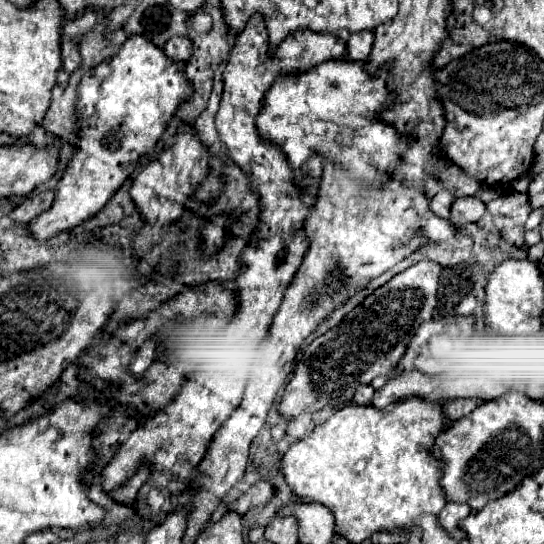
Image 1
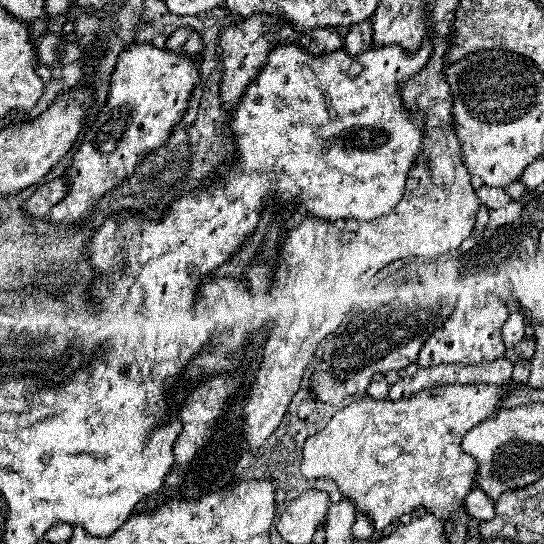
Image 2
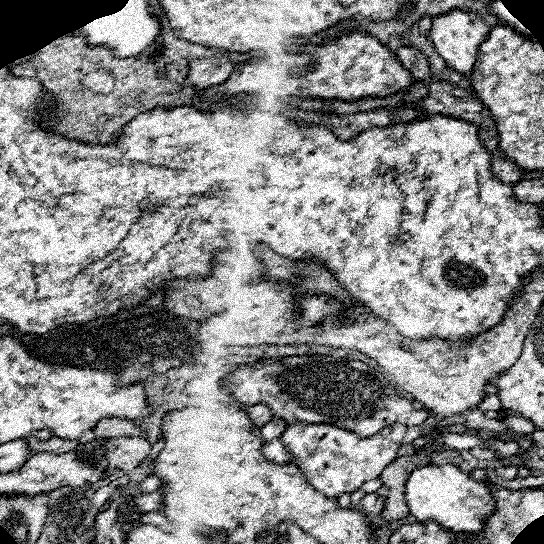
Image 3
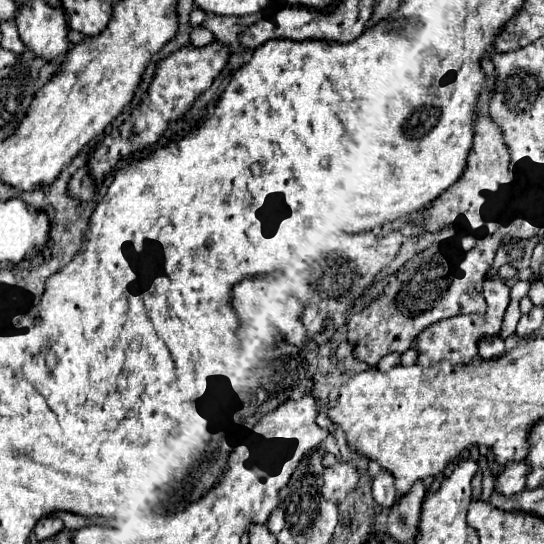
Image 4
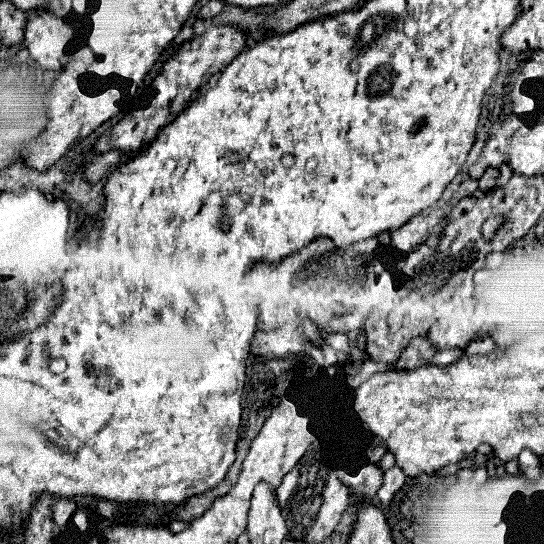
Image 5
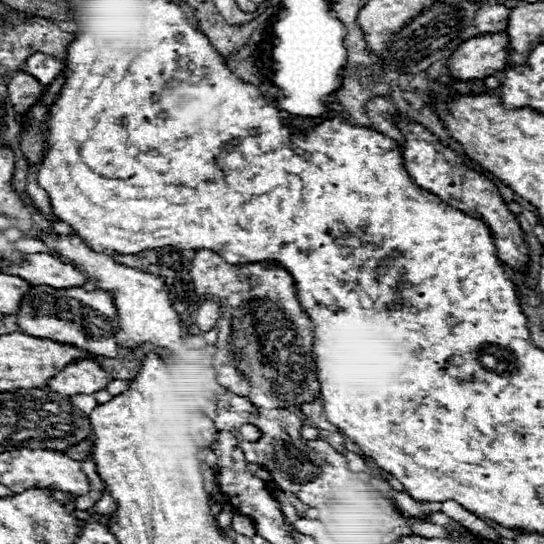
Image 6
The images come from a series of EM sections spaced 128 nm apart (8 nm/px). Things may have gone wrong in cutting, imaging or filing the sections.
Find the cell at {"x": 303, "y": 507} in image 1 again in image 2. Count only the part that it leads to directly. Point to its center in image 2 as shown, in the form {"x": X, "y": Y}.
{"x": 342, "y": 516}

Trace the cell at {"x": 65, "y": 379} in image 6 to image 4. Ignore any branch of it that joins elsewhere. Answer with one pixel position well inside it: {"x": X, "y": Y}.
{"x": 341, "y": 479}

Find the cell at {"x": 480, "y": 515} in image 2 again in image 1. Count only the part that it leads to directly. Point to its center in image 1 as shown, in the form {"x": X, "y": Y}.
{"x": 454, "y": 513}

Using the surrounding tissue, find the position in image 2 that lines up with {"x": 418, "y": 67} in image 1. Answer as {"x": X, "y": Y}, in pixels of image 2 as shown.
{"x": 409, "y": 68}

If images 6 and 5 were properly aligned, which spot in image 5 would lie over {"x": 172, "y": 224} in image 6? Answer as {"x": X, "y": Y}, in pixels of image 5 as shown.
{"x": 229, "y": 371}

